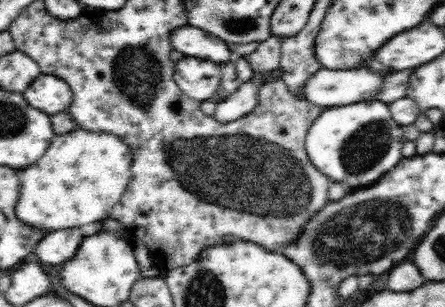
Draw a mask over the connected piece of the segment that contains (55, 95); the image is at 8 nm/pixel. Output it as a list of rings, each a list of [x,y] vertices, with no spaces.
[[[41,73],[22,92],[31,108],[49,116],[68,111],[72,101],[69,85],[53,75]]]

